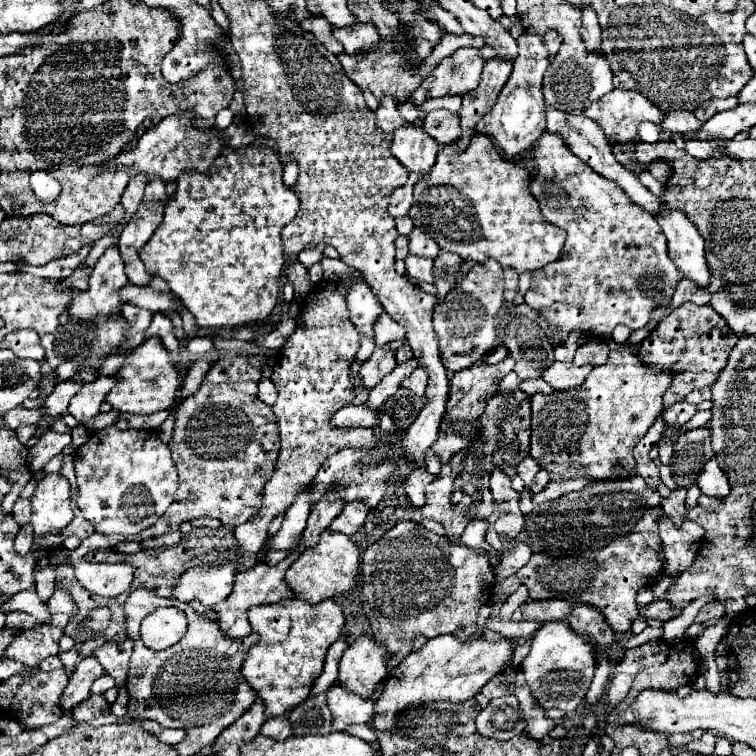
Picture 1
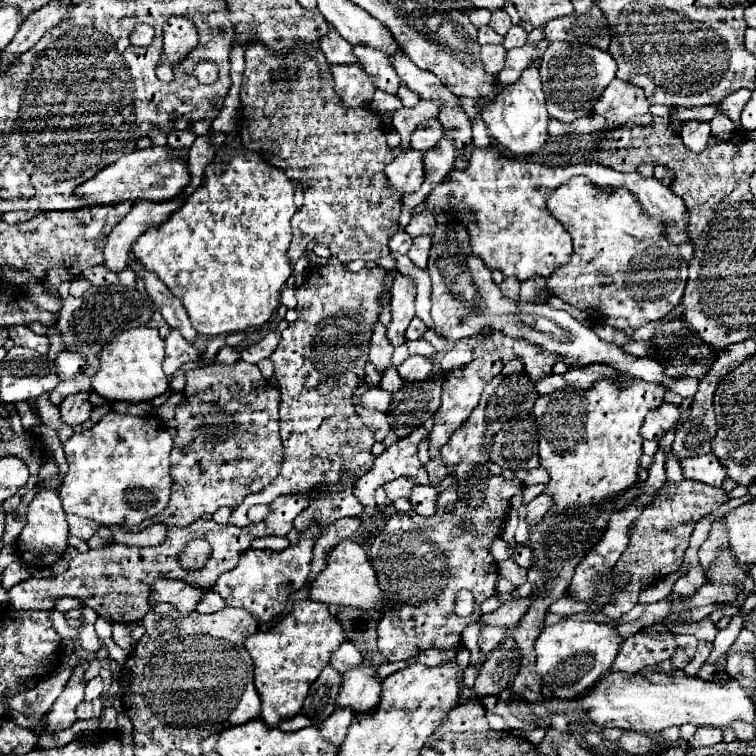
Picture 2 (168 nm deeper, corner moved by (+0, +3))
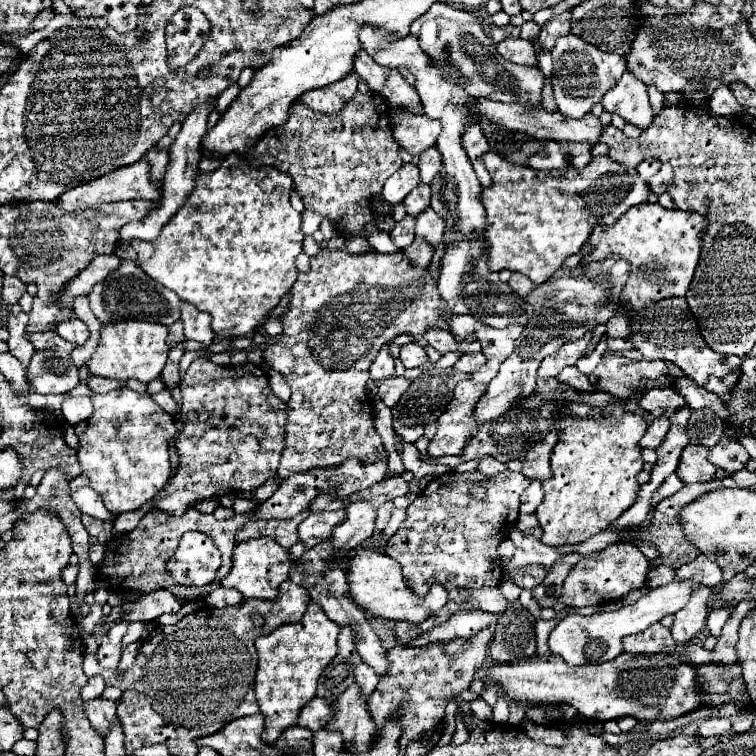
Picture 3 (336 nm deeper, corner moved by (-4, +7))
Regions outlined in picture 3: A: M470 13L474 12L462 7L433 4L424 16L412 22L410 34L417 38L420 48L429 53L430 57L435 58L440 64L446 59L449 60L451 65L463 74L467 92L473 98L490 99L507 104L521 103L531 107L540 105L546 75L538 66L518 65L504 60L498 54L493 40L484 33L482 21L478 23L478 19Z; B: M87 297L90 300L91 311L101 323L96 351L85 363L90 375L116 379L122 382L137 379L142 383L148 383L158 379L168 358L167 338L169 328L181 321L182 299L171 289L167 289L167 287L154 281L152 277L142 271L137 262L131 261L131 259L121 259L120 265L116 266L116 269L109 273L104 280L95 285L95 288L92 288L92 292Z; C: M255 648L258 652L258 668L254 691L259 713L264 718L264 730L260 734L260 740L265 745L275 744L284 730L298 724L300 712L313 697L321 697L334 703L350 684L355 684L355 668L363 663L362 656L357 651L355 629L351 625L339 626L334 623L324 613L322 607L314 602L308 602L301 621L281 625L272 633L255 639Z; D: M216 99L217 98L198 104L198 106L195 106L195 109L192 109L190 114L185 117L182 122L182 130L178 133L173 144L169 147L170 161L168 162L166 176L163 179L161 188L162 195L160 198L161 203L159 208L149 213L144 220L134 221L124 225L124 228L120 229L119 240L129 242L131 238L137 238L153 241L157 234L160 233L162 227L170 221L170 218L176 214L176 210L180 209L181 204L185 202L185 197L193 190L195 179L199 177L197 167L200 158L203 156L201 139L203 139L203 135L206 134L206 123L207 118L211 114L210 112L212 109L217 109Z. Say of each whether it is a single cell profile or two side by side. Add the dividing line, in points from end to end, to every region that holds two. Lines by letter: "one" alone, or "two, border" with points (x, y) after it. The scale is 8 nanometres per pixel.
A: one
B: two, border (101, 325), (119, 320), (137, 319), (159, 322), (168, 328)
C: two, border (341, 626), (336, 639), (335, 655), (323, 669), (318, 679), (315, 690), (316, 695)
D: one

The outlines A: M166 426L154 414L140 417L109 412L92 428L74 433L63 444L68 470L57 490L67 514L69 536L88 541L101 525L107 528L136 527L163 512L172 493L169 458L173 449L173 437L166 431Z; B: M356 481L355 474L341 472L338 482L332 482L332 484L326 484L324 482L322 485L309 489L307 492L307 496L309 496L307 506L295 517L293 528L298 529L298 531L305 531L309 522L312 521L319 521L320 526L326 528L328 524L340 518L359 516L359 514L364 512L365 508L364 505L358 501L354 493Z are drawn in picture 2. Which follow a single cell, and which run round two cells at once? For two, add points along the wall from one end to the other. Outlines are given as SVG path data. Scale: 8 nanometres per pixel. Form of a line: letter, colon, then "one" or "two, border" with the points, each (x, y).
A: two, border (67, 514), (74, 513), (86, 516), (99, 526)
B: one

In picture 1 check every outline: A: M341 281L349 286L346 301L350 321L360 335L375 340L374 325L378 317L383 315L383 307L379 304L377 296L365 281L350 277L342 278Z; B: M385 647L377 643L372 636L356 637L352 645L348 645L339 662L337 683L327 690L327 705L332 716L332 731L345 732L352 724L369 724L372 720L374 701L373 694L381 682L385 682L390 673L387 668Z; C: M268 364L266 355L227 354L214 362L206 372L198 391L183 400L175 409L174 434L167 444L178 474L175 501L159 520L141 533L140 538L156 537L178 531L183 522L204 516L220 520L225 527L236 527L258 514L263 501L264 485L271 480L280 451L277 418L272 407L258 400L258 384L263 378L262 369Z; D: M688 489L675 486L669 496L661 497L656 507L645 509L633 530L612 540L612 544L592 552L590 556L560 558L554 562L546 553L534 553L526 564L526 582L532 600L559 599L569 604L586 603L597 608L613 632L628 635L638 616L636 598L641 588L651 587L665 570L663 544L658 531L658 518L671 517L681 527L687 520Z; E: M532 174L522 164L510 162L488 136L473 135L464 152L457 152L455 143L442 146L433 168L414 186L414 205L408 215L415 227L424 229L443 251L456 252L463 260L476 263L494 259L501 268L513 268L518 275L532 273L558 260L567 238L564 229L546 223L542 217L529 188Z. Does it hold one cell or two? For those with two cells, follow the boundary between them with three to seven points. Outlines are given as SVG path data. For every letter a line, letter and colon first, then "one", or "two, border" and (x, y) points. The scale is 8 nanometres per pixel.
A: one
B: two, border (337, 683), (366, 699), (371, 698)
C: one
D: one
E: one

